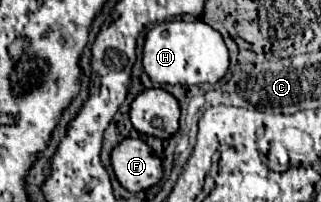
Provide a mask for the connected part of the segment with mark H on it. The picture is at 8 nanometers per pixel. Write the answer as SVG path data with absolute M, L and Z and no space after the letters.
M167 21L155 25L143 45L143 67L155 83L171 85L195 85L195 83L217 83L227 67L229 53L219 31L205 21Z

